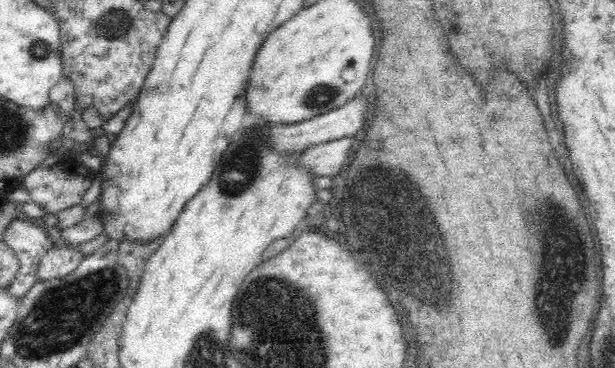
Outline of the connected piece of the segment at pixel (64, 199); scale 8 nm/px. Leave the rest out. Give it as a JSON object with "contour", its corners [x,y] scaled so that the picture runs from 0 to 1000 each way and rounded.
{"contour":[[[109,432],[81,454],[62,454],[42,473],[36,500],[44,511],[49,543],[73,565],[78,579],[94,582],[117,557],[133,552],[133,538],[150,492],[159,481],[159,465],[127,446],[124,435]]]}

